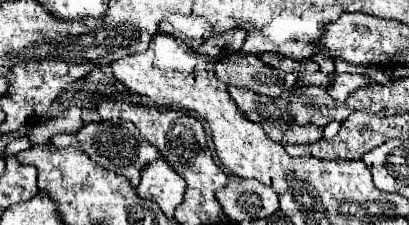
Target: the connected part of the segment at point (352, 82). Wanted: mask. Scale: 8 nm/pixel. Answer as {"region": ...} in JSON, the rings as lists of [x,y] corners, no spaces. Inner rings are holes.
{"region":[[[340,74],[334,82],[334,86],[328,88],[328,94],[334,100],[346,100],[352,92],[356,92],[358,88],[366,88],[370,84],[374,84],[370,78],[364,78],[358,74]]]}

